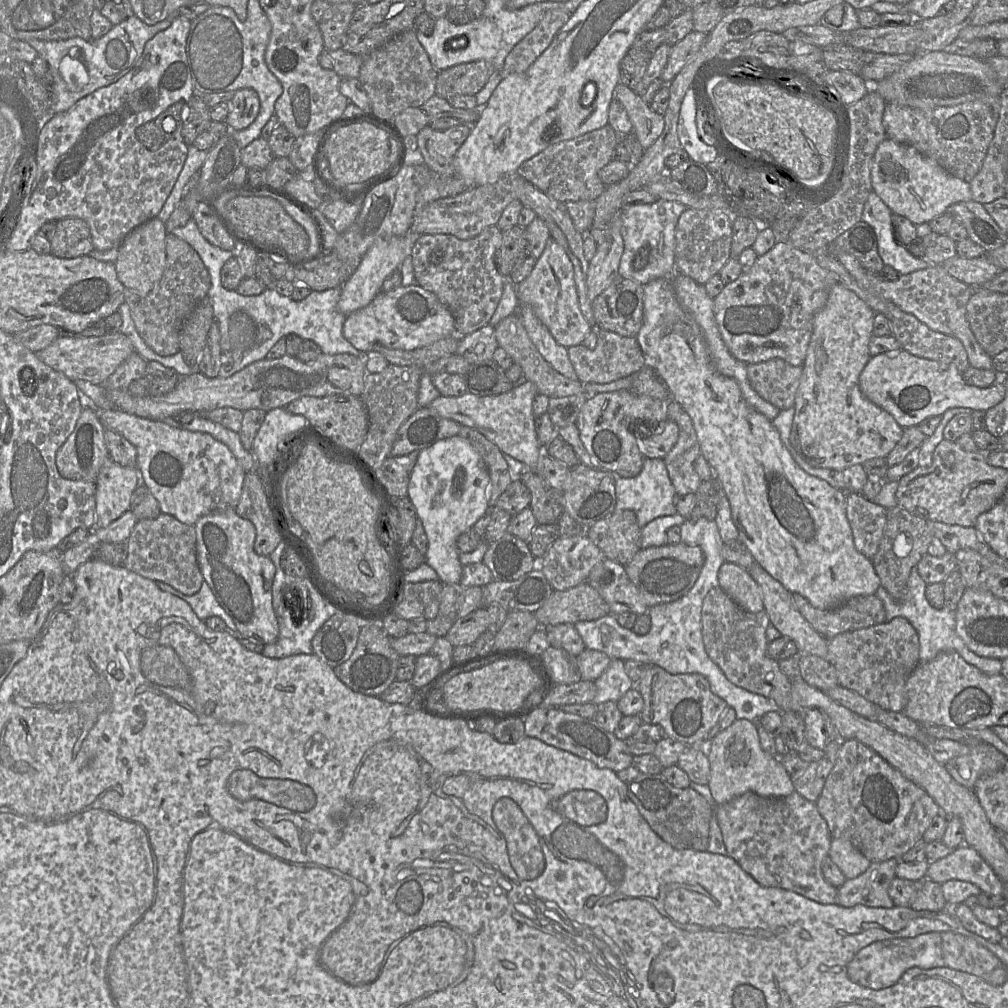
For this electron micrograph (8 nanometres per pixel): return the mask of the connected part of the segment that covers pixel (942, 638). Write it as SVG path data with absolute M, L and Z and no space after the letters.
M915 565L908 579L906 600L904 602L895 602L882 585L876 591L876 596L883 602L885 608L885 622L889 622L895 617L904 617L917 631L919 638L919 663L929 662L941 652L956 652L967 663L975 666L981 672L988 675L1000 675L1001 660L982 657L972 652L956 633L955 610L932 607L925 597L926 586L927 584L919 575Z

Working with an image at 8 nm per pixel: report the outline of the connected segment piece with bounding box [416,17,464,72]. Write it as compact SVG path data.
M446 17L435 19L434 30L430 36L426 36L420 31L416 31L417 39L421 46L424 48L425 52L427 53L429 60L436 71L440 72L450 67L462 64L460 63L461 60L448 59L448 57L451 56L451 51L460 50L463 48L463 47L456 47L458 49L449 48L451 44L458 45L458 43L453 43L454 42L453 38L451 38L452 34L459 35L458 31L464 32L464 28L456 28L456 25L451 23Z

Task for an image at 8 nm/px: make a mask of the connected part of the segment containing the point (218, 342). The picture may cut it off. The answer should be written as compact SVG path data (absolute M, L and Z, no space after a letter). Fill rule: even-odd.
M192 218L186 225L177 227L170 233L186 241L197 252L210 276L211 286L207 295L213 308L214 321L209 329L197 369L206 377L227 378L246 366L265 359L275 343L288 334L296 334L303 340L314 341L324 354L348 353L362 357L366 353L357 350L343 336L342 328L346 316L337 306L340 288L312 290L300 301L280 295L275 289L265 289L259 295L243 296L236 290L227 290L221 283L221 268L234 256L233 251L223 250L209 243Z

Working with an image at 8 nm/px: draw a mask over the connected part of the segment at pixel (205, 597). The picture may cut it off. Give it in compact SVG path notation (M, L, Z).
M205 580L203 581L200 590L194 595L185 595L175 588L172 588L170 585L159 581L155 582L158 588L162 591L172 594L187 602L199 619L206 620L211 616L218 616L225 622L230 630L233 632L238 631L233 619L220 605Z

